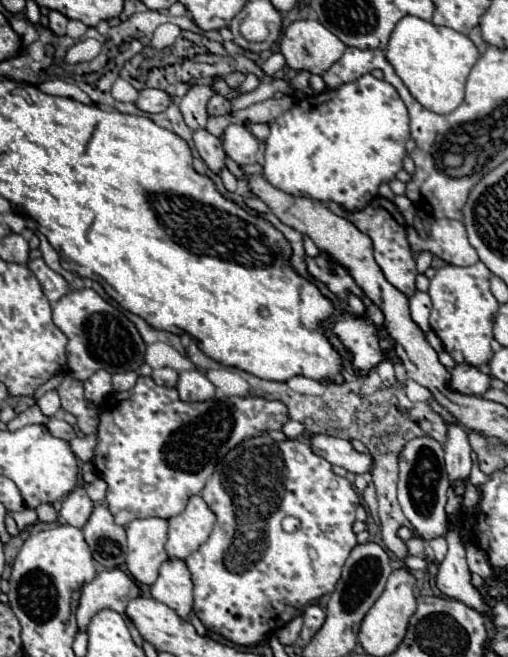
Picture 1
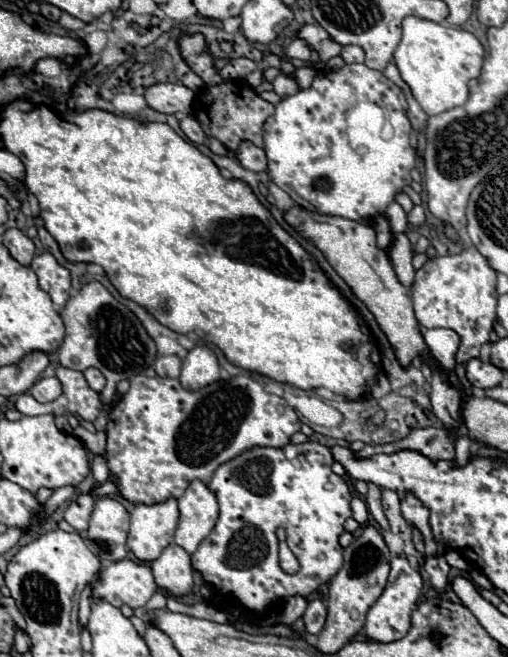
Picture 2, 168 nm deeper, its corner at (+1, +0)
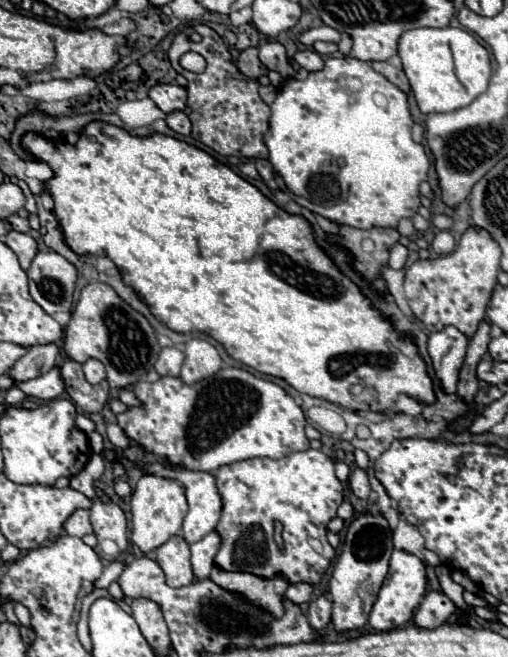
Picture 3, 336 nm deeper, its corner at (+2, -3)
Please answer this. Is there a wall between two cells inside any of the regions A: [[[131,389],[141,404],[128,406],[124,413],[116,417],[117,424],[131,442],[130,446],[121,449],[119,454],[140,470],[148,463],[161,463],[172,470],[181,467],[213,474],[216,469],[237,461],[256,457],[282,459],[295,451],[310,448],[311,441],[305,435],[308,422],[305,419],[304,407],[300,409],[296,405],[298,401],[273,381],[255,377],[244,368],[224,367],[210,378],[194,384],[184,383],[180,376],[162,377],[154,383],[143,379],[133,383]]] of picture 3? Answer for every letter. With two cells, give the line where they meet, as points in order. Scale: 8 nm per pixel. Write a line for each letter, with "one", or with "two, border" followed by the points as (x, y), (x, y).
A: one

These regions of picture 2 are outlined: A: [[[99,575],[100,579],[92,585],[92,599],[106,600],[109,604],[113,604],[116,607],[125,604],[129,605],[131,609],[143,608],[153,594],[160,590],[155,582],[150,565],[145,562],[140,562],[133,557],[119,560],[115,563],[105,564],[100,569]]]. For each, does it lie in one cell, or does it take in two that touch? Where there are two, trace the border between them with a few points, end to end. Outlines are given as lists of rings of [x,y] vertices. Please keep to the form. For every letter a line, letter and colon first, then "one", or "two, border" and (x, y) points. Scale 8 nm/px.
A: one

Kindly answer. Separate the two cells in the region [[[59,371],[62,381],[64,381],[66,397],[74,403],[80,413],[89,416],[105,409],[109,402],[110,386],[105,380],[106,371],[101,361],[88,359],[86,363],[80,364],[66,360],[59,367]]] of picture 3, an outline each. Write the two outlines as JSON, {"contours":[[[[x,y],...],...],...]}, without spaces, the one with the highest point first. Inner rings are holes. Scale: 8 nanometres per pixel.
{"contours":[[[[88,359],[83,364],[83,372],[90,384],[98,384],[106,379],[104,365],[98,359]]],[[[66,360],[59,367],[65,394],[78,411],[87,416],[100,413],[109,402],[110,386],[103,380],[98,384],[88,383],[83,372],[83,364]]]]}

